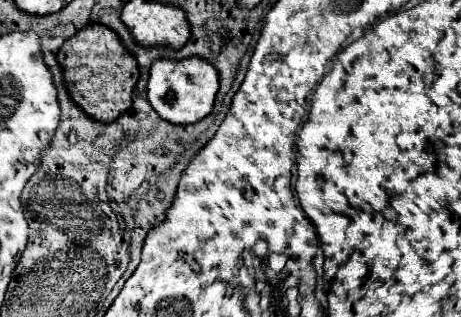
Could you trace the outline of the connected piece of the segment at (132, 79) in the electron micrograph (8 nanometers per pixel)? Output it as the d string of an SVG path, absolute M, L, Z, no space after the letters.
M92 23L80 29L74 37L64 41L58 53L60 67L66 77L66 85L72 93L72 99L90 115L100 121L114 121L120 113L132 107L132 93L140 77L138 61L132 53L126 51L122 39L116 37L110 27Z

